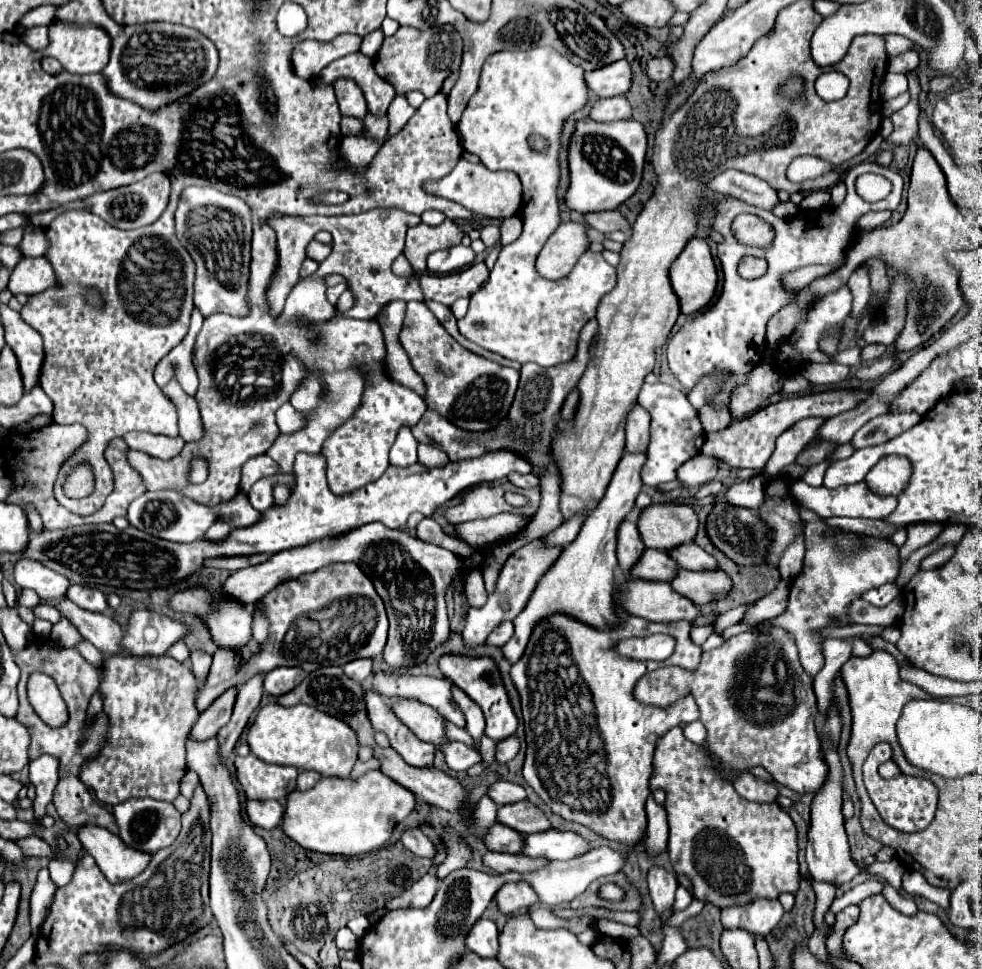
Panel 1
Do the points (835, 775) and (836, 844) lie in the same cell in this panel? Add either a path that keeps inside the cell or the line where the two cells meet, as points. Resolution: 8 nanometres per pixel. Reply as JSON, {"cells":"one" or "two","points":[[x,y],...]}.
{"cells":"one","points":[[826,811]]}

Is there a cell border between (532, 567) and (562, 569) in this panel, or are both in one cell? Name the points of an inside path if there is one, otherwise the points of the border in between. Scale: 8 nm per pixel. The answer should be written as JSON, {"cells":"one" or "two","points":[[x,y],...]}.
{"cells":"two","points":[[513,622],[528,604],[540,577],[561,555],[563,548]]}

